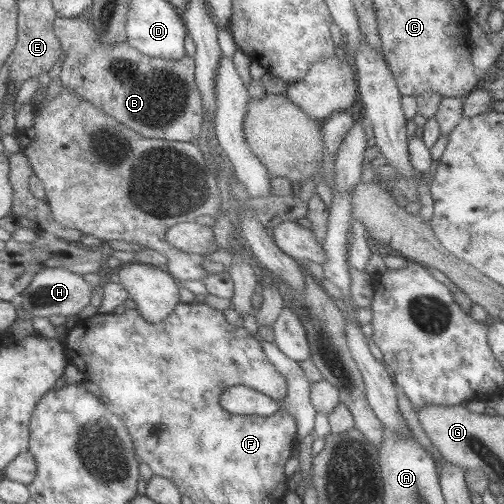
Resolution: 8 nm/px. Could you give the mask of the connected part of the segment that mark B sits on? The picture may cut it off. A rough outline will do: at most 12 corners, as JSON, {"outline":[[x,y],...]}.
{"outline":[[91,17],[54,30],[69,88],[145,138],[195,142],[195,57],[101,45]]}

